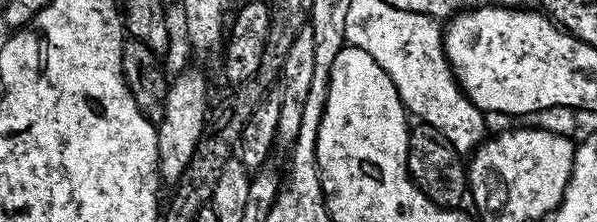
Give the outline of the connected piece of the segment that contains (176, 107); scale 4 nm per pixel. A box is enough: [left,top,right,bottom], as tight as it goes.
[156,72,208,185]

